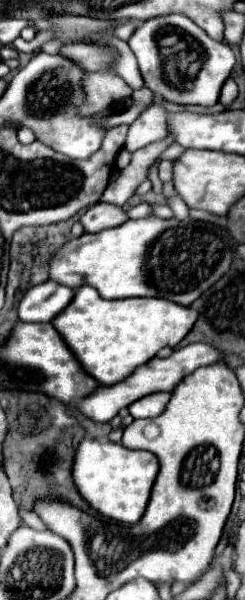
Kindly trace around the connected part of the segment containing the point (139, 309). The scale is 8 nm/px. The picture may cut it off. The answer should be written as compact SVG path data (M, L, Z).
M83 285L77 289L73 301L51 321L67 347L73 351L85 373L99 385L111 385L129 377L135 367L147 363L163 347L175 347L197 321L197 313L189 307L175 305L163 299L101 299L99 293Z

